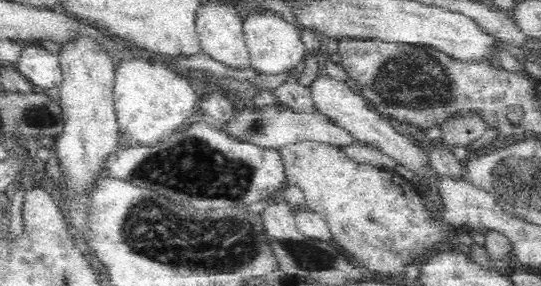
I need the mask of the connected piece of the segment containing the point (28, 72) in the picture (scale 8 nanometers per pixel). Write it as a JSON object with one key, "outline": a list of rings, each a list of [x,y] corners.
{"outline":[[[29,43],[20,52],[17,69],[35,87],[51,89],[61,83],[61,66],[56,54],[37,43]]]}

